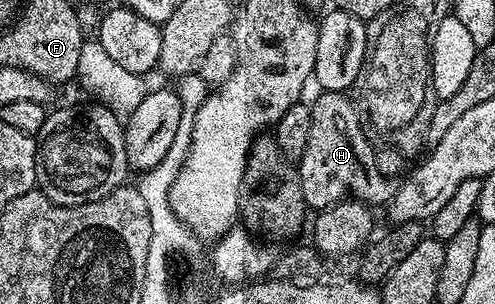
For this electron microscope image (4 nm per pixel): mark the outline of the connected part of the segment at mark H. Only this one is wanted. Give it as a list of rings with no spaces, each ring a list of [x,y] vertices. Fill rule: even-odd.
[[[321,92],[318,97],[311,104],[311,134],[307,134],[307,150],[299,161],[306,205],[320,210],[350,198],[370,206],[388,205],[397,192],[398,181],[379,174],[375,167],[375,148],[369,145],[370,137],[361,127],[357,105],[343,92]]]

